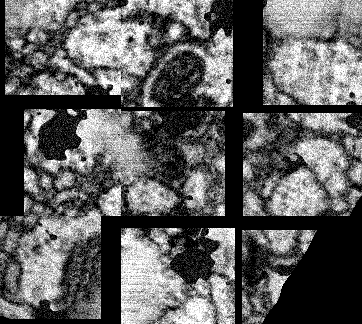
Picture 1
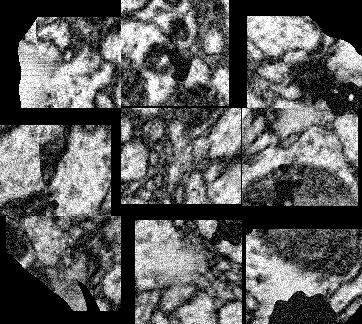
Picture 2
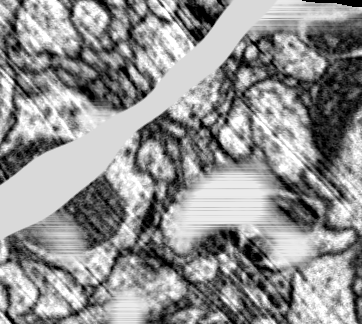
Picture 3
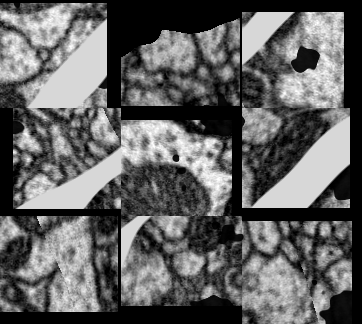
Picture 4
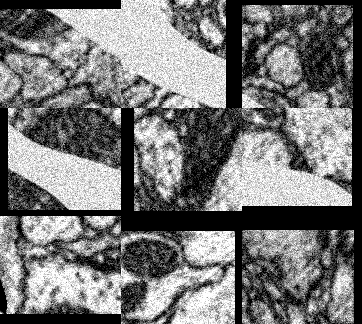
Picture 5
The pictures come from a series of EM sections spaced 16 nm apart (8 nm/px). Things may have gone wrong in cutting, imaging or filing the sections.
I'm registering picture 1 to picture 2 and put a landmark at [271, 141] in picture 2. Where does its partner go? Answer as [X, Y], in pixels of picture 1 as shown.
[162, 245]

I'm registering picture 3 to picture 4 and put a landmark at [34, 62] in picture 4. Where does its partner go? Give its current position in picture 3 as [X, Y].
[78, 298]

